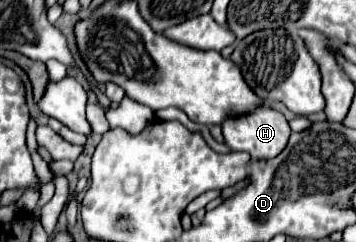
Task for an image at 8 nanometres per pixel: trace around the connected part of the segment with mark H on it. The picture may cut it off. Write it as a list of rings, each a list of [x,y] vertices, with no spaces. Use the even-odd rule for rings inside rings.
[[[260,104],[256,110],[248,112],[246,116],[240,114],[240,116],[224,118],[222,134],[230,150],[242,150],[242,152],[248,152],[252,160],[260,160],[260,158],[274,158],[276,154],[282,152],[282,148],[288,144],[288,138],[290,138],[290,126],[278,110],[270,108],[268,104]]]

